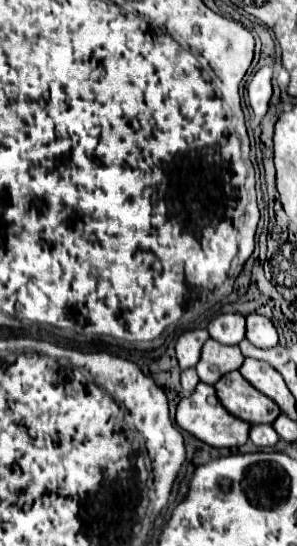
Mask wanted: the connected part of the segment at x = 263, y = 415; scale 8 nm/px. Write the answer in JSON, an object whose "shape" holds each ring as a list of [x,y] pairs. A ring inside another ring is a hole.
{"shape":[[[237,370],[223,376],[223,380],[215,384],[215,390],[221,404],[233,416],[243,418],[249,424],[271,424],[281,414],[279,406],[251,384],[247,384],[247,380],[243,380]]]}

